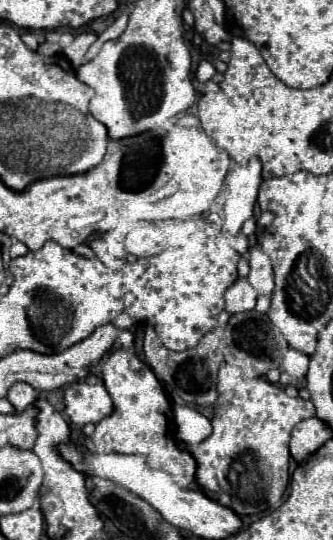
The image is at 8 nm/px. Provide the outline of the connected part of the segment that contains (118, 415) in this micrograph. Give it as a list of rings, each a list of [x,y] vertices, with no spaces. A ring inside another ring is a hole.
[[[115,350],[103,362],[103,384],[111,396],[113,412],[103,418],[93,432],[97,454],[141,454],[153,468],[167,472],[179,486],[187,488],[195,480],[195,458],[175,446],[175,418],[155,372],[132,350]]]

